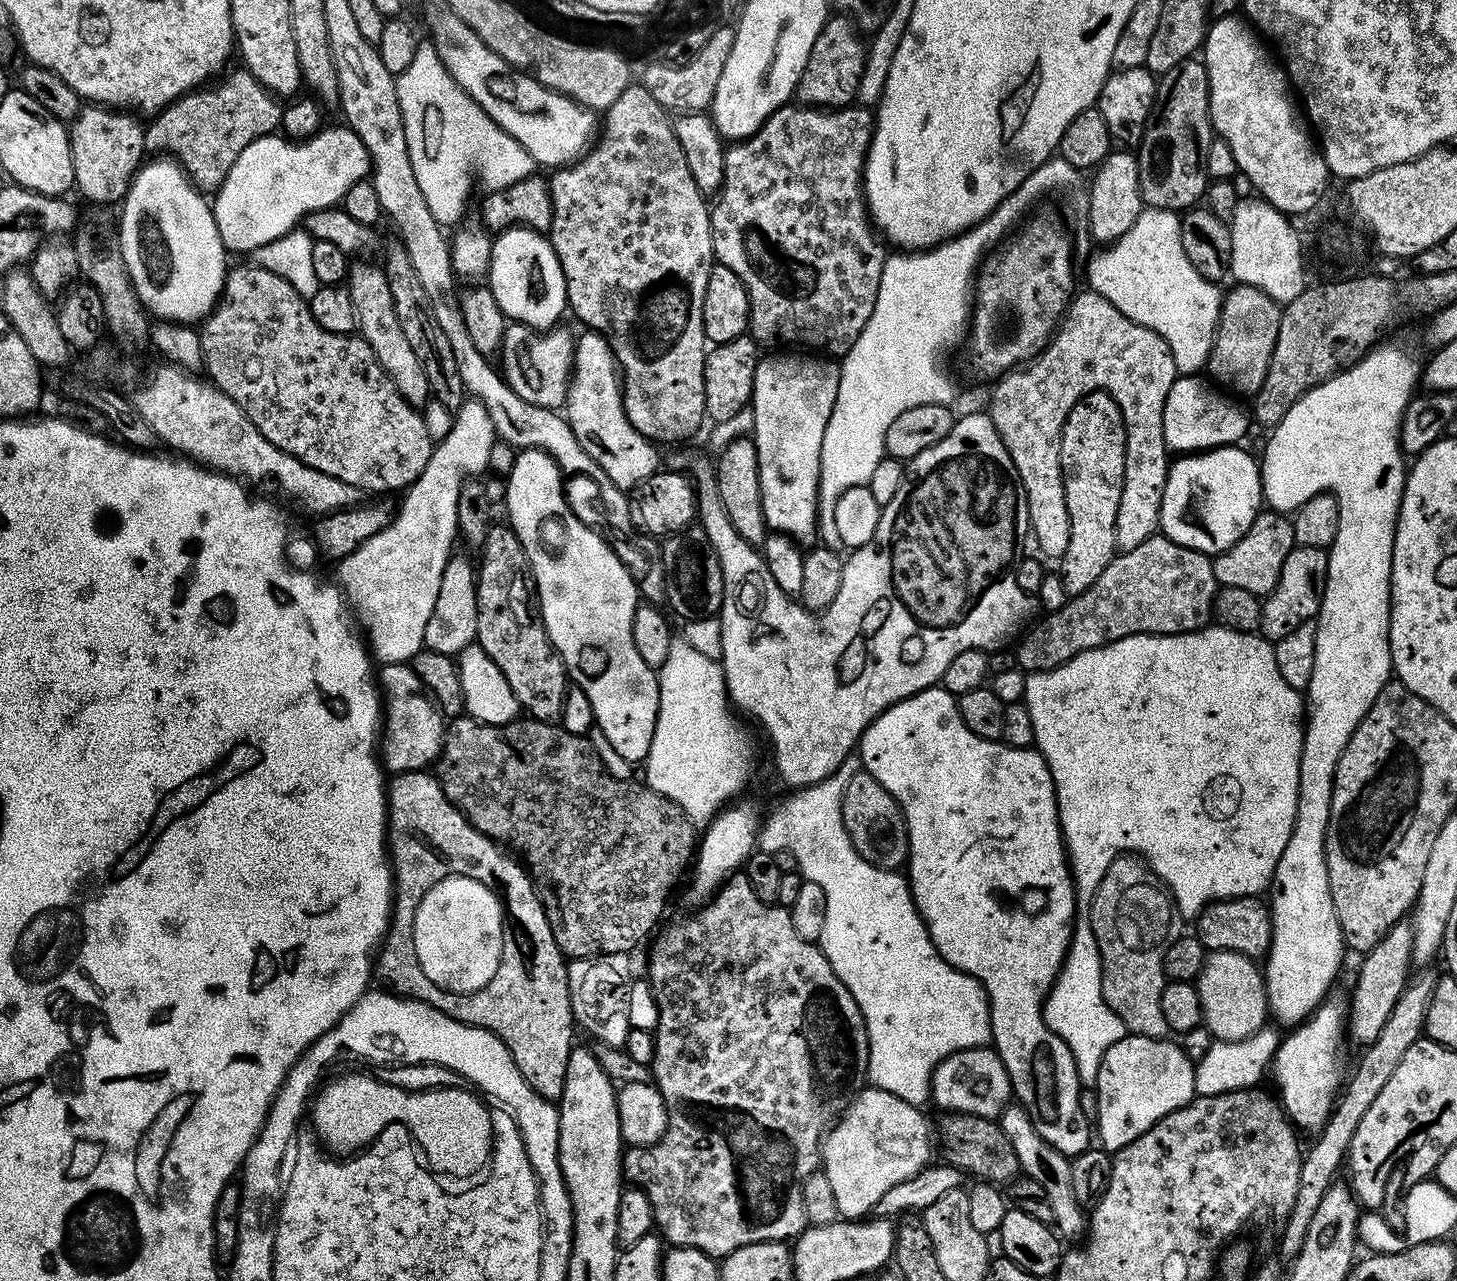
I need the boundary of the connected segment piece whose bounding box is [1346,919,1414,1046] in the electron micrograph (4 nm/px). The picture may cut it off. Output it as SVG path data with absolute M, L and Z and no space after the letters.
M1407 919L1400 920L1369 952L1363 953L1360 973L1356 976L1356 989L1350 995L1350 1015L1346 1021L1346 1032L1359 1046L1367 1046L1382 1034L1382 1026L1386 1026L1386 1018L1390 1018L1390 1010L1398 1002L1404 989L1410 983L1408 971L1414 968L1412 963L1412 947L1414 934L1412 925Z

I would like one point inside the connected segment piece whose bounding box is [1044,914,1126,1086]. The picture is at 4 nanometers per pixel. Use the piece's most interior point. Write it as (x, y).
(1074, 1010)

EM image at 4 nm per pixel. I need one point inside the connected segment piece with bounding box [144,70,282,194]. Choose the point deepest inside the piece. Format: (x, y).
(203, 132)

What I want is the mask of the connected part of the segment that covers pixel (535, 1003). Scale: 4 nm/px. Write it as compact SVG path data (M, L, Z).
M402 772L393 775L387 789L388 815L390 817L390 863L394 869L394 906L400 913L412 914L420 900L432 887L446 877L455 874L462 878L476 879L483 886L502 897L507 919L510 921L510 938L504 941L501 964L493 980L484 989L468 995L456 995L441 988L423 986L414 992L415 999L432 1004L447 1016L471 1028L485 1028L492 1032L510 1050L522 1078L542 1099L559 1101L562 1086L566 1086L566 1062L570 1058L574 1041L572 1028L572 995L568 989L568 964L560 952L552 933L544 903L530 875L529 869L515 855L509 854L501 845L486 834L482 834L446 798L444 785L439 779L428 780L429 773Z

